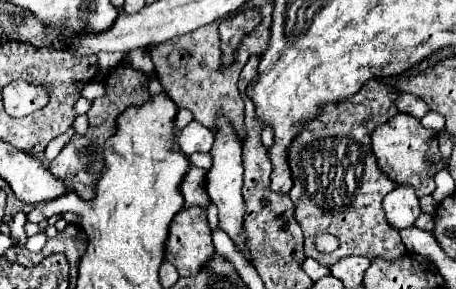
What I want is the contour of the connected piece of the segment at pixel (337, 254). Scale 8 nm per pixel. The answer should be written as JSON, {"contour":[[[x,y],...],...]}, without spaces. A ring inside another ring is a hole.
{"contour":[[[372,79],[352,99],[328,105],[320,117],[304,127],[288,149],[288,163],[294,181],[288,195],[296,207],[294,217],[304,231],[304,253],[326,267],[346,255],[362,255],[368,259],[384,257],[392,261],[407,253],[400,231],[386,225],[380,207],[382,197],[394,189],[394,181],[376,167],[376,157],[370,145],[370,133],[374,127],[398,113],[394,105],[398,95],[398,89]],[[318,233],[338,237],[340,247],[332,253],[320,253],[316,249]]]}

